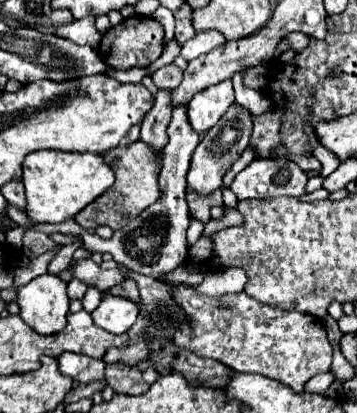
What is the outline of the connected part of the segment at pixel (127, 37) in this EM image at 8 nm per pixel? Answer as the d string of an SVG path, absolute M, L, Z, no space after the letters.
M132 16L132 18L122 20L116 28L112 26L102 36L102 42L98 46L98 56L108 66L118 68L118 70L128 70L132 66L144 68L144 66L148 66L160 58L160 44L162 44L160 38L164 38L160 22L156 22L154 18L146 18L146 16Z

